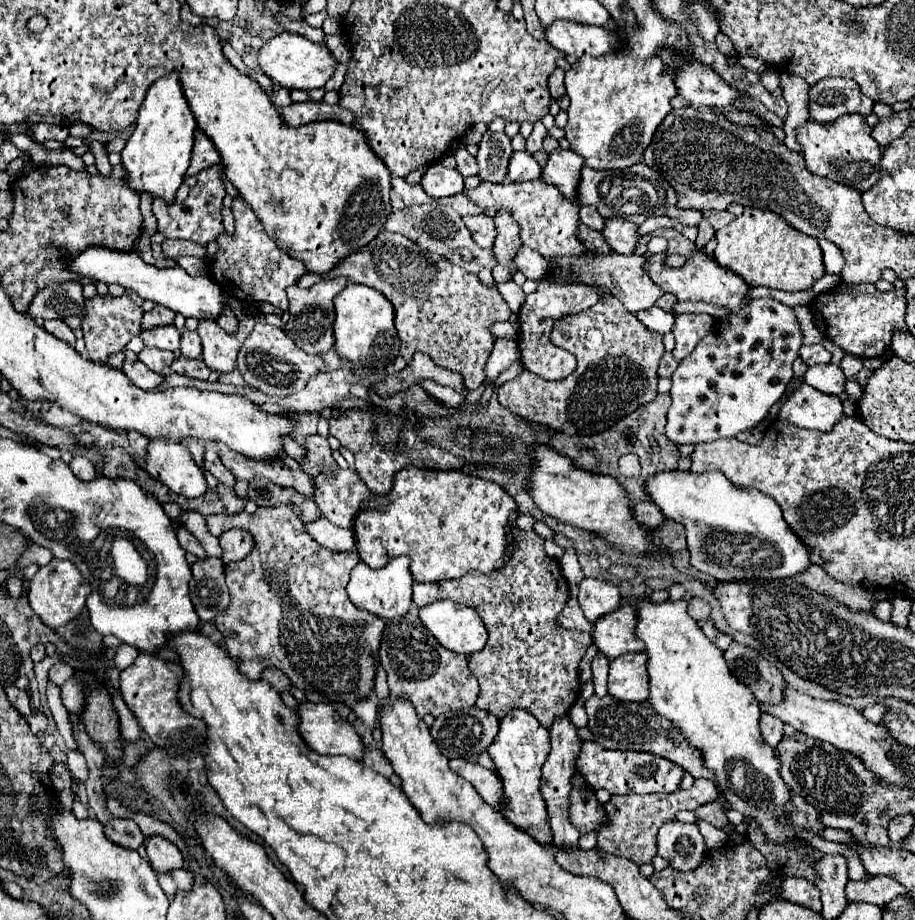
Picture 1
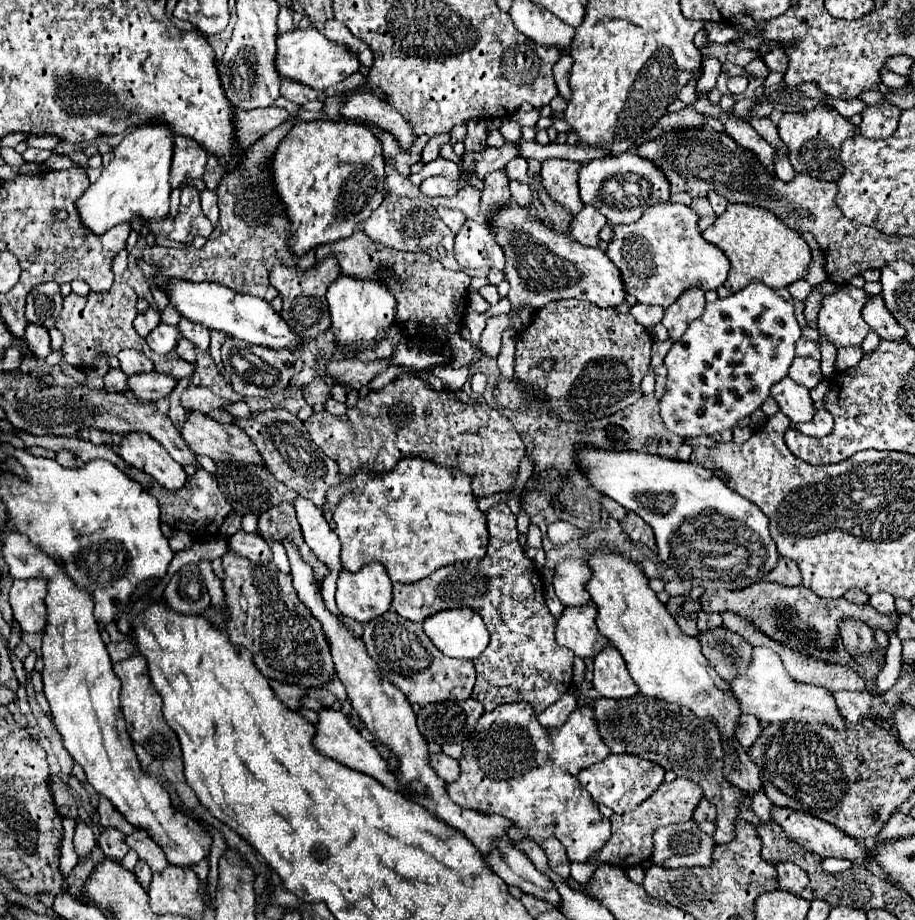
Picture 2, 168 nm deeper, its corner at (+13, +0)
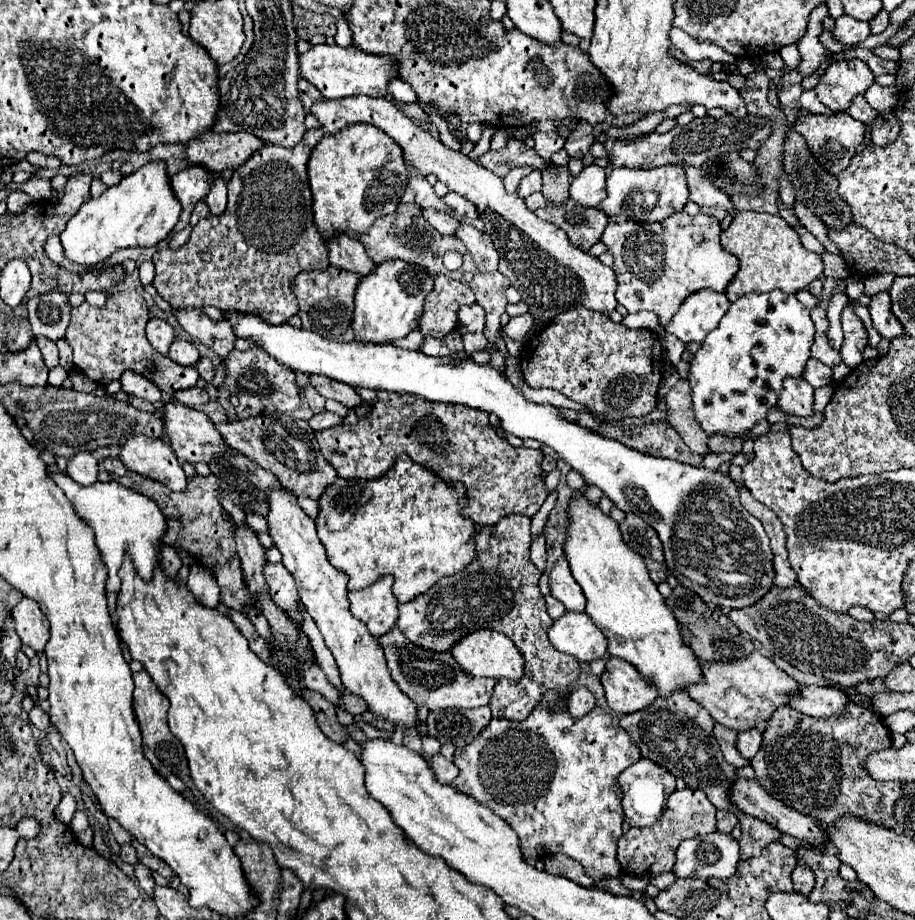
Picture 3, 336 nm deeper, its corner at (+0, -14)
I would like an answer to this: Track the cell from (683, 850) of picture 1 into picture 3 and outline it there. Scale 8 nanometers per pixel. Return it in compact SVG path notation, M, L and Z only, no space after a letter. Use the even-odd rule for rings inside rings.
M712 832L684 840L676 852L676 878L728 880L740 860L738 842L730 834Z

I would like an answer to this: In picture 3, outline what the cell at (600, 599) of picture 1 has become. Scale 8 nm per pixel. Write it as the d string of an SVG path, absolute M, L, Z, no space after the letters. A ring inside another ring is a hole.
M562 556L560 560L556 560L556 566L550 572L550 594L560 600L566 610L572 612L584 612L586 602L584 602L584 594L582 588L578 586L578 582L574 580L568 560Z

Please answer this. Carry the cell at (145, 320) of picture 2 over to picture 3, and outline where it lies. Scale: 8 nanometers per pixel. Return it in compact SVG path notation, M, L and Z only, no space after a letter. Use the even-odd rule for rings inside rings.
M152 318L148 322L148 326L146 326L146 336L148 336L150 344L160 354L166 354L168 348L170 348L170 344L176 340L176 330L168 322L164 322L160 318Z

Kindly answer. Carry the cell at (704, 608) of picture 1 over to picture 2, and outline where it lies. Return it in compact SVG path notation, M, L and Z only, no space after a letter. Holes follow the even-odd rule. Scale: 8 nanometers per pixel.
M755 582L749 588L743 590L705 590L699 598L701 610L703 612L723 612L723 610L731 610L735 614L741 614L745 618L751 618L757 628L761 632L765 632L767 636L775 638L781 644L791 644L791 646L815 646L815 648L831 648L835 646L835 642L839 640L839 630L837 624L841 618L845 616L853 616L853 618L861 618L865 624L869 624L871 628L881 628L885 632L895 630L899 614L891 614L891 616L881 616L873 606L863 604L851 604L845 598L835 598L835 600L825 600L817 594L813 594L809 588L805 586L795 586L795 588L787 588L781 584L773 584L773 582Z

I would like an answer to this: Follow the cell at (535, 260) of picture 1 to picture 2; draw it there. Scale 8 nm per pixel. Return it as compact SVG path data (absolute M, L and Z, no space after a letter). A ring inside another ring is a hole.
M467 220L455 236L455 258L463 268L505 270L503 248L495 242L487 224Z

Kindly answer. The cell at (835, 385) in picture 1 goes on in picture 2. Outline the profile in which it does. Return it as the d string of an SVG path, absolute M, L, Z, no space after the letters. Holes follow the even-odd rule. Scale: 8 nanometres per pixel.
M795 358L791 368L789 368L789 378L793 378L797 384L811 390L823 380L823 374L821 374L821 366L819 366L817 360L813 360L813 358Z

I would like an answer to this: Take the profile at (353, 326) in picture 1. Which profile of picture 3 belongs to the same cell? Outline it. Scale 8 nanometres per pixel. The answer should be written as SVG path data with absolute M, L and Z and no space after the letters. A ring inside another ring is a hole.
M386 260L378 264L360 280L356 290L356 308L352 320L356 340L380 344L408 336L414 328L418 328L422 306L426 296L432 292L432 284L434 276L430 276L428 270L420 268L418 264L408 264L404 260Z

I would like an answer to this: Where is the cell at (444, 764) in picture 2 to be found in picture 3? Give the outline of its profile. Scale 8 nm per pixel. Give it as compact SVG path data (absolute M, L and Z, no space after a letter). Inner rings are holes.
M436 754L430 758L430 766L432 770L436 772L436 778L442 782L442 784L450 784L456 776L458 776L458 768L454 766L454 762L446 760L442 754Z

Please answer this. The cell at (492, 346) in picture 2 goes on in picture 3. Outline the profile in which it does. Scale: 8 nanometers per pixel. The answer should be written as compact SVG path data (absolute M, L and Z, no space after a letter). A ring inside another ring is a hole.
M526 312L526 314L520 314L520 316L510 318L510 322L504 326L504 332L506 332L510 338L514 338L514 340L524 342L530 328L532 328L532 314Z

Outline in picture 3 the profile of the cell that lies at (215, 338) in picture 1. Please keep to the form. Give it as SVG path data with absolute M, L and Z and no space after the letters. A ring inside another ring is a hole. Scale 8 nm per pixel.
M178 308L172 310L172 314L192 338L210 346L218 356L224 358L234 348L236 334L232 332L232 324L228 324L228 320L212 322L200 308Z

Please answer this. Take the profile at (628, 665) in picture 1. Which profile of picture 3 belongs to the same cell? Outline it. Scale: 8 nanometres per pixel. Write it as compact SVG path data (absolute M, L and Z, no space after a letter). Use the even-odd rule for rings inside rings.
M610 656L606 670L602 672L602 686L606 692L608 706L618 714L632 714L648 708L658 692L656 686L638 674L638 668L626 660Z

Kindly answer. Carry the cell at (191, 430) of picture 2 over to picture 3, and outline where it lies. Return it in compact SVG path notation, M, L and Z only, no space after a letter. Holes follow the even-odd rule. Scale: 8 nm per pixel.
M176 400L166 402L162 408L162 420L166 426L166 436L170 440L172 450L176 452L180 462L190 462L190 464L198 464L198 462L210 462L216 454L224 454L230 446L224 442L224 438L220 436L220 432L216 432L214 422L200 410L196 408L188 408Z

